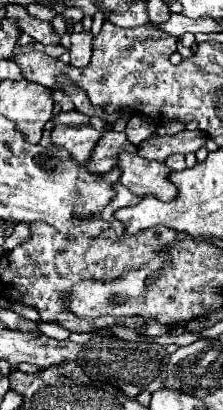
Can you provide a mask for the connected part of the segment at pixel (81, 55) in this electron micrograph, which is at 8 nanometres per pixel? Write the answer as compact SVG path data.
M90 31L72 33L72 47L70 47L70 65L74 67L86 67L92 57L92 39L94 35Z

